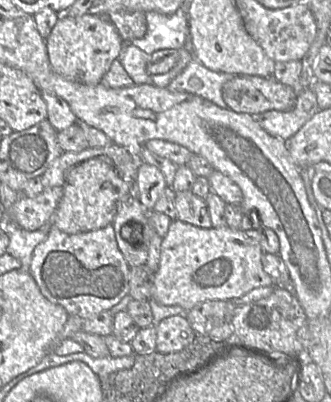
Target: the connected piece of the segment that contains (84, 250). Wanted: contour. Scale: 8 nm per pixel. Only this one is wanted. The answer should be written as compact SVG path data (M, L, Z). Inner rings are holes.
M49 224L47 238L34 249L28 271L43 296L50 302L62 306L69 316L93 318L103 311L111 310L129 293L130 267L117 245L112 225L96 231L67 234Z

